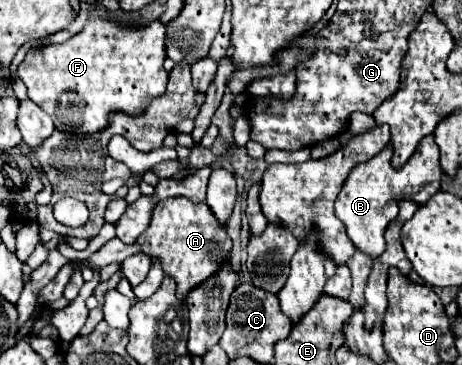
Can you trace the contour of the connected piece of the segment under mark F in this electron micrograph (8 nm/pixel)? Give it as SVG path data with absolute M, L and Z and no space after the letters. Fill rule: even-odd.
M89 17L83 31L73 35L69 41L65 43L59 43L59 45L45 45L45 47L33 47L27 51L23 63L19 65L17 69L17 75L21 77L21 81L25 83L27 91L29 91L29 99L33 103L37 103L47 115L51 115L53 123L57 129L63 129L63 131L71 131L71 133L95 133L95 131L101 131L107 127L107 115L111 111L125 111L125 113L141 113L149 99L151 97L157 97L157 95L163 95L163 89L167 87L167 81L169 81L169 73L163 69L163 61L165 61L165 25L161 21L153 21L149 25L125 25L125 23L119 23L111 17Z

